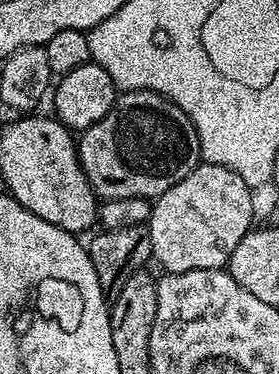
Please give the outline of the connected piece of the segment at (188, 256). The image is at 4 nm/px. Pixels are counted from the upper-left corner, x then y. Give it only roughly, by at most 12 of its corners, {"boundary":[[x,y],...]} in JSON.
{"boundary":[[202,162],[153,199],[153,261],[221,270],[255,225],[252,188]]}

